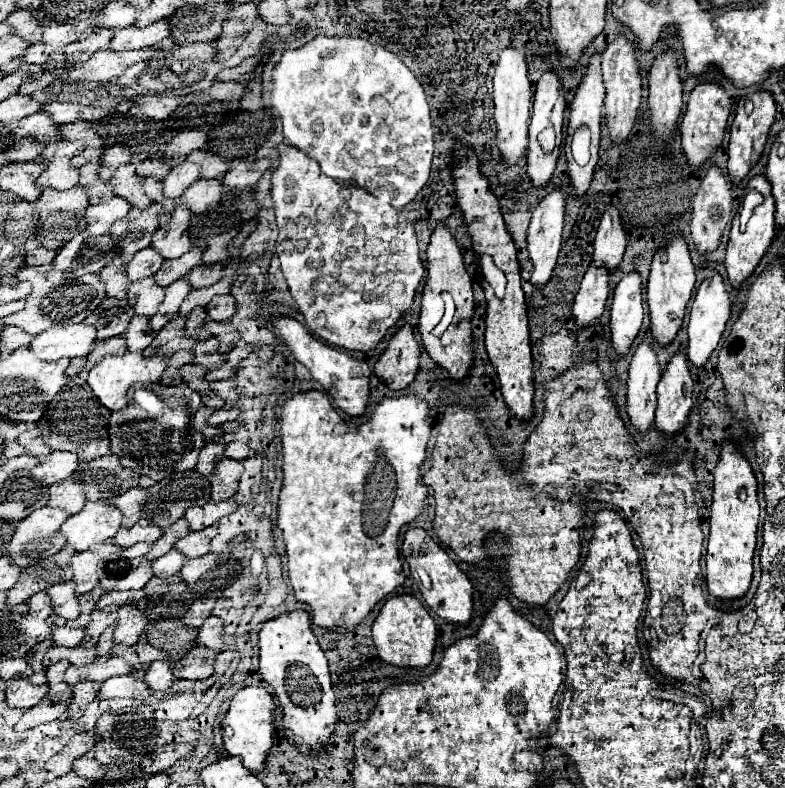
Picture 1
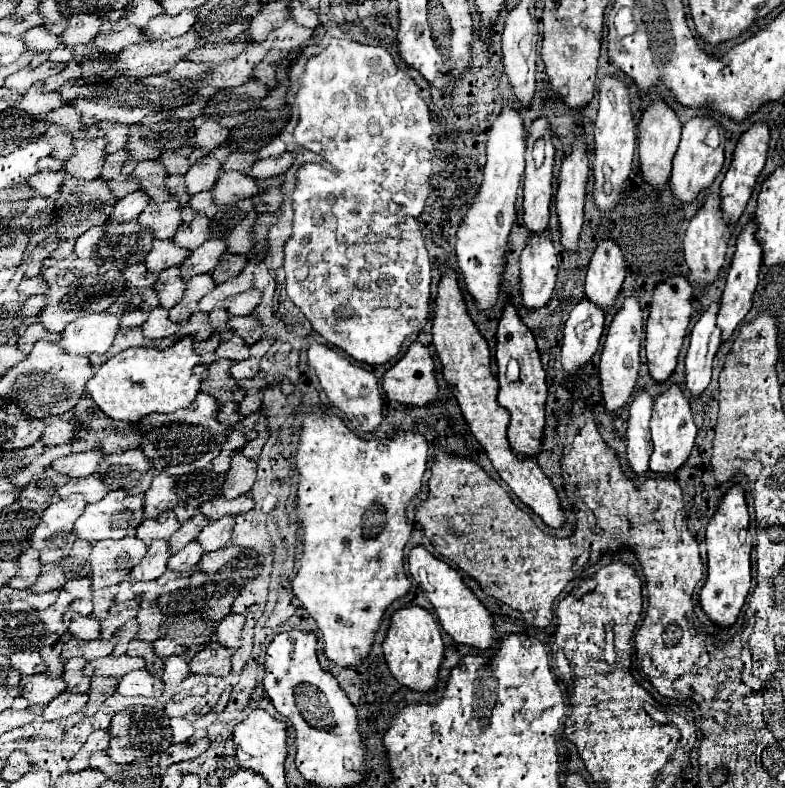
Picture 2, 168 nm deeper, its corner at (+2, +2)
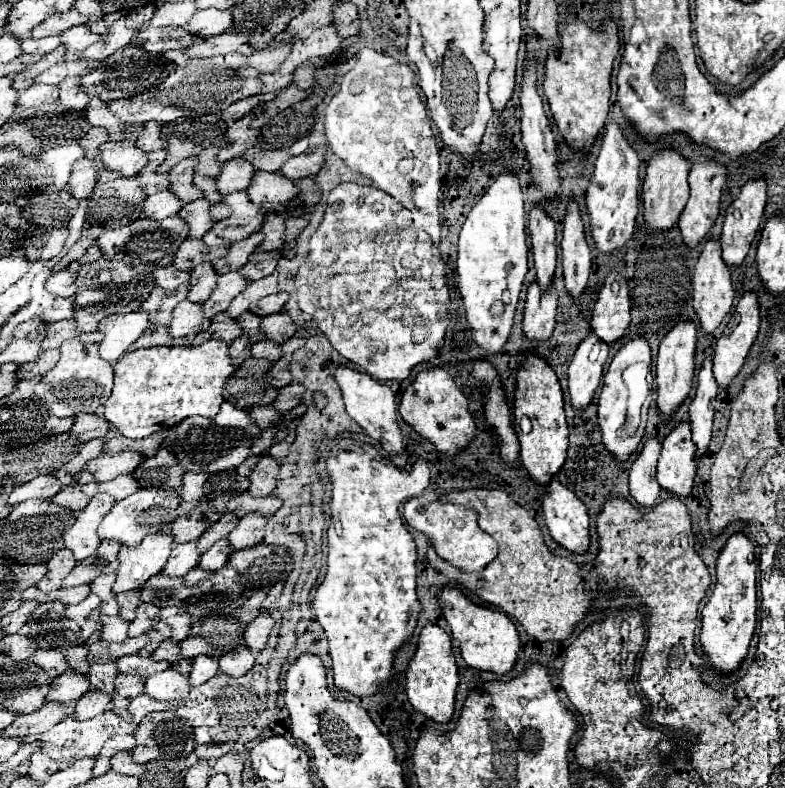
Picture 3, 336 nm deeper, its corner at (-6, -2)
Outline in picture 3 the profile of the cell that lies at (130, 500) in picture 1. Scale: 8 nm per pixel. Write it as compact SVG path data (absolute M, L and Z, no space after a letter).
M188 471L188 473L184 475L182 495L180 495L180 497L182 497L182 503L180 503L180 507L178 507L178 513L180 513L180 515L186 515L192 507L196 507L198 501L202 501L202 497L204 497L202 487L204 487L204 483L206 483L208 477L210 477L210 475L206 475L206 471L198 471L198 473Z

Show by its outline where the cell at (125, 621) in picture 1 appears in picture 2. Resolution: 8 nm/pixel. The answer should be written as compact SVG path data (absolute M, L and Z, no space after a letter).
M142 601L138 605L138 633L136 639L140 641L154 641L158 639L158 625L162 621L162 611L158 609L156 601Z

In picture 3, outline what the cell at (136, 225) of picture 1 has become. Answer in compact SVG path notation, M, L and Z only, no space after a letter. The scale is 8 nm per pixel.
M198 199L198 201L186 203L178 213L178 217L182 217L188 223L190 237L206 235L206 231L210 231L210 227L216 223L210 215L210 207L212 205L206 199Z

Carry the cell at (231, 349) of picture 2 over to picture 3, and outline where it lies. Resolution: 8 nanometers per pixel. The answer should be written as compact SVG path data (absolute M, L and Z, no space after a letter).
M262 339L258 343L252 343L250 351L252 351L252 357L266 357L266 359L272 359L272 361L278 361L282 357L280 345L270 341L270 339Z

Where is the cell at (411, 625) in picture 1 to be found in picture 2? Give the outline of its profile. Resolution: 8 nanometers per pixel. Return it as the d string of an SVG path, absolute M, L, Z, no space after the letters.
M406 605L394 611L390 617L390 627L382 643L382 649L384 649L384 659L388 663L388 669L400 685L406 685L416 691L430 691L436 687L444 643L436 619L424 607Z

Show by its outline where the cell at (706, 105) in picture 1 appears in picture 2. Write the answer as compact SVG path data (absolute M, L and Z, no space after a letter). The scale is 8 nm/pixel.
M692 117L684 123L682 127L682 141L680 141L680 147L674 155L674 161L672 161L672 179L670 179L670 185L672 185L672 191L674 195L682 201L682 203L690 203L696 199L696 195L710 187L712 181L716 179L716 175L720 173L722 165L724 165L724 147L718 147L718 149L712 149L704 143L704 137L706 137L706 131L710 125L714 125L716 121L712 117Z

